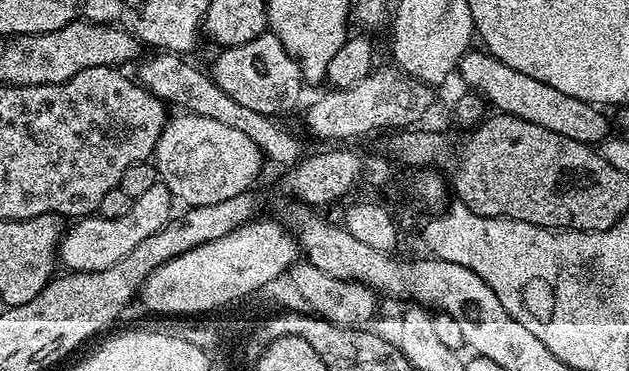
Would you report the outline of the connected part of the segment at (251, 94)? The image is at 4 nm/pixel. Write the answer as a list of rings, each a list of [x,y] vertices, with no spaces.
[[[272,34],[262,35],[259,39],[248,41],[244,45],[228,47],[217,52],[214,59],[212,78],[232,101],[252,109],[256,113],[282,117],[302,99],[302,69],[297,59],[292,58]]]

